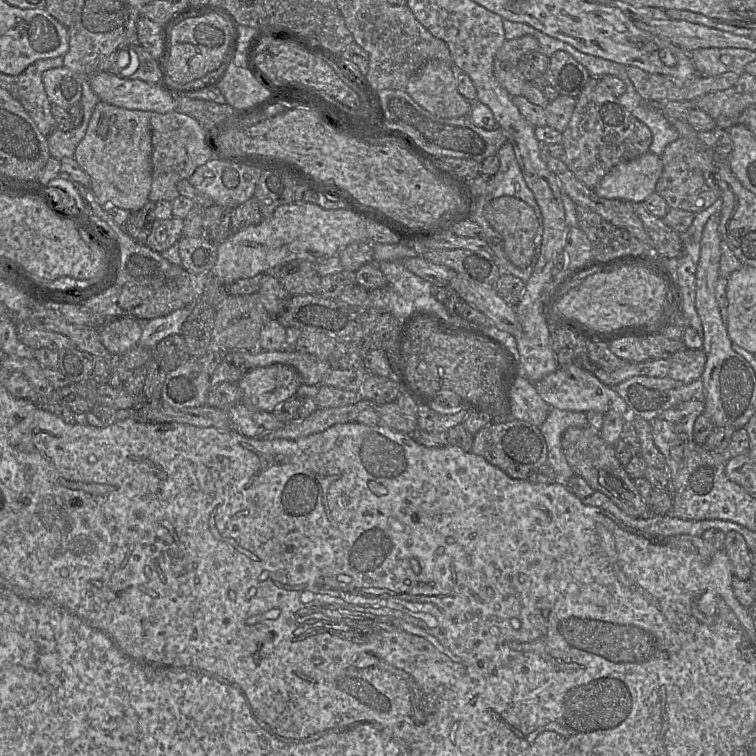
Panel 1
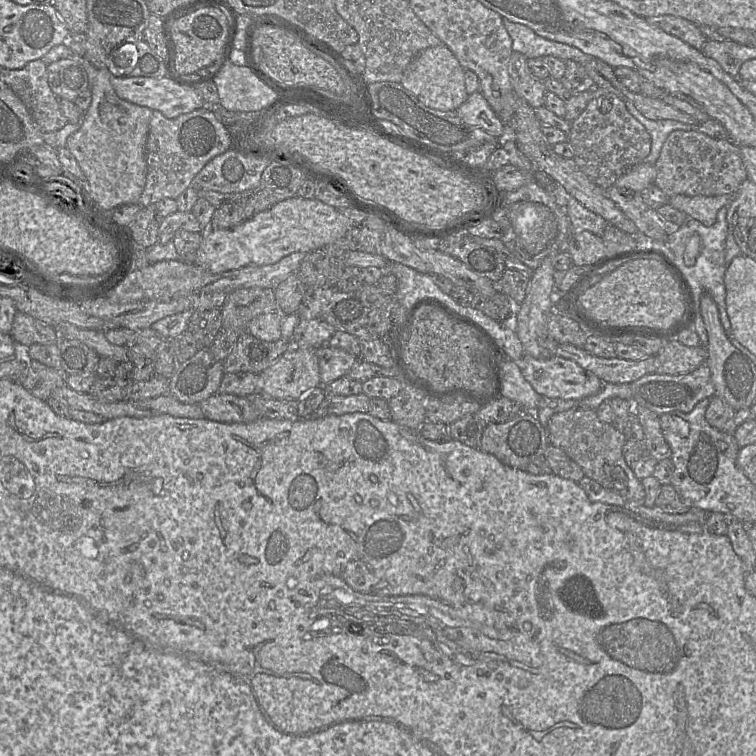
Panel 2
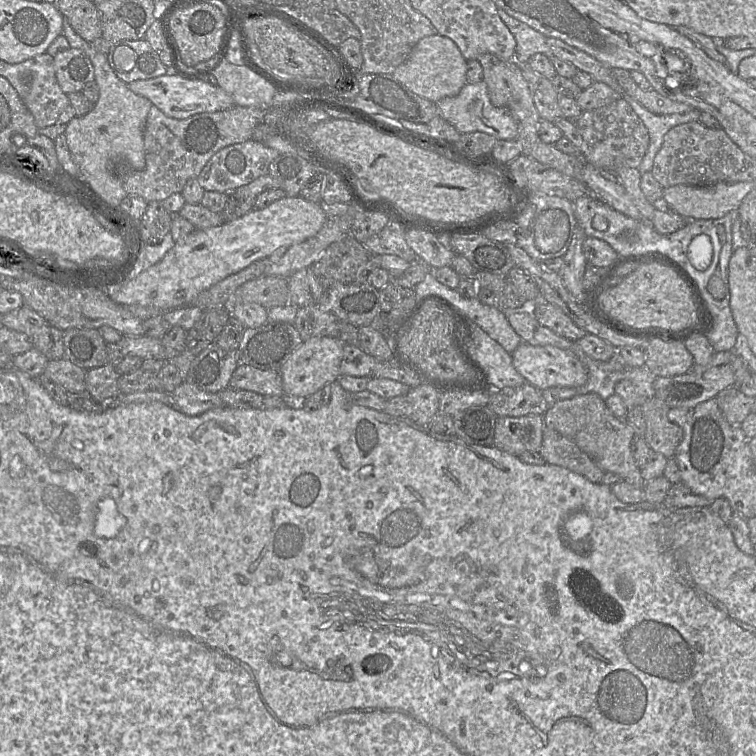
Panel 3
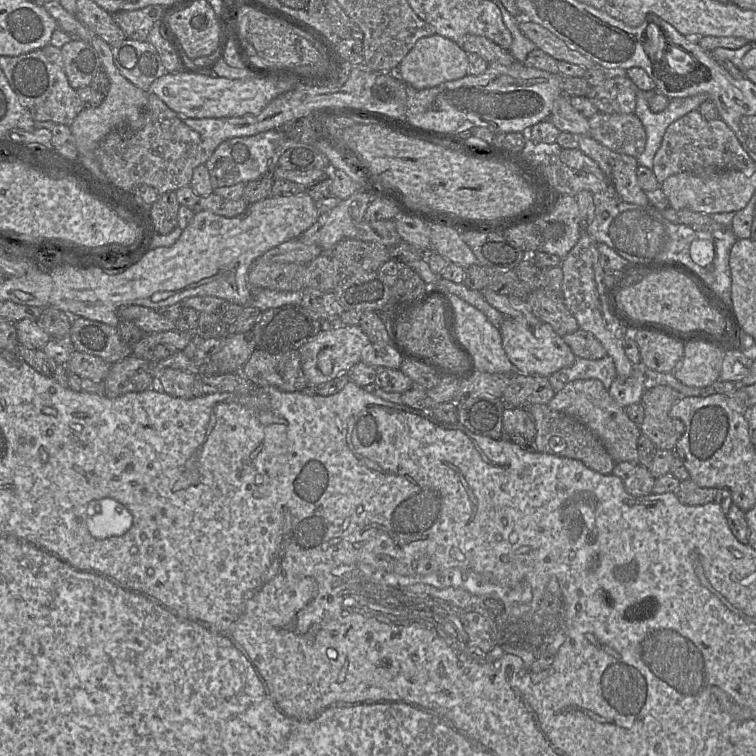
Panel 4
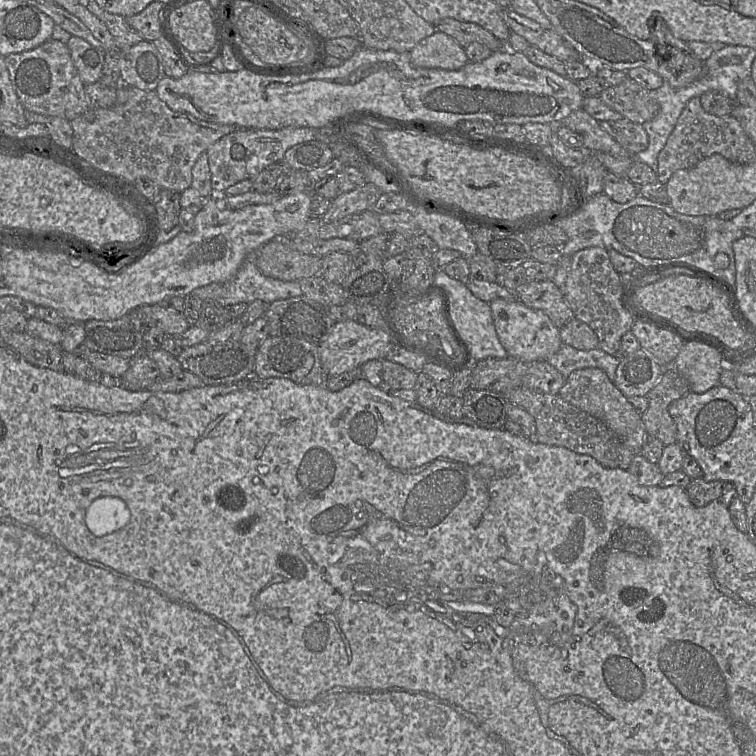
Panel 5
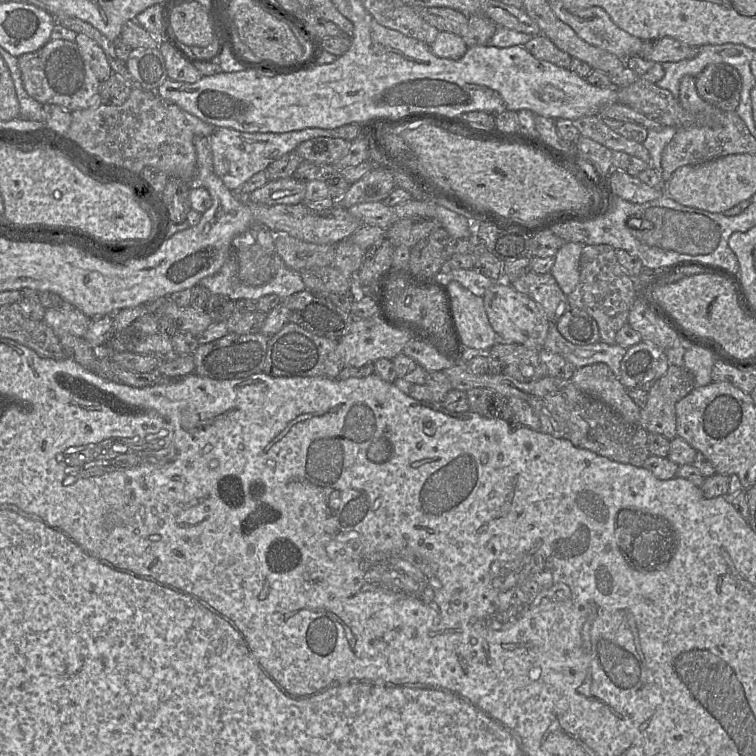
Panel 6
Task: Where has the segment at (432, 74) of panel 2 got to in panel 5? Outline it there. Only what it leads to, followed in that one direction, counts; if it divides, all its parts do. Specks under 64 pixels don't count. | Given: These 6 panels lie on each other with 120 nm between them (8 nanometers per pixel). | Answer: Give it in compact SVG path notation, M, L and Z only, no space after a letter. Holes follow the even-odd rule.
M441 31L422 39L409 56L417 68L459 70L469 62L464 47Z

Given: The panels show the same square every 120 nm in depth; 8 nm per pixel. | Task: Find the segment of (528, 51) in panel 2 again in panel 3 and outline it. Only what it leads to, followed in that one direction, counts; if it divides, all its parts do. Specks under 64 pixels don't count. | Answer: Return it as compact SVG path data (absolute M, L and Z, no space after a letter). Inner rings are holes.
M499 7L498 14L516 39L514 59L518 64L528 63L530 57L536 53L545 54L549 58L553 57L553 52L547 44L545 35L512 17Z

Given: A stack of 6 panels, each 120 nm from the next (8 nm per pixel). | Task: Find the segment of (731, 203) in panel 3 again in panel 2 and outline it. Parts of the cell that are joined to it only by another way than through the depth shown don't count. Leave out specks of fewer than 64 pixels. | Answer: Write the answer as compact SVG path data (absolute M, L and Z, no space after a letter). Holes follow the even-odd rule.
M735 193L719 196L674 195L669 197L668 203L703 225L711 226L716 222L718 211L729 206L735 197Z

